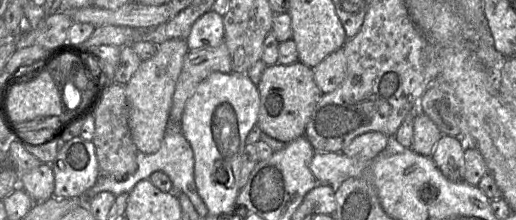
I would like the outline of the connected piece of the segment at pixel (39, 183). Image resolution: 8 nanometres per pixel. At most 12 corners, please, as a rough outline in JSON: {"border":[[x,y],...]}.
{"border":[[50,164],[20,173],[20,184],[35,203],[53,197]]}

